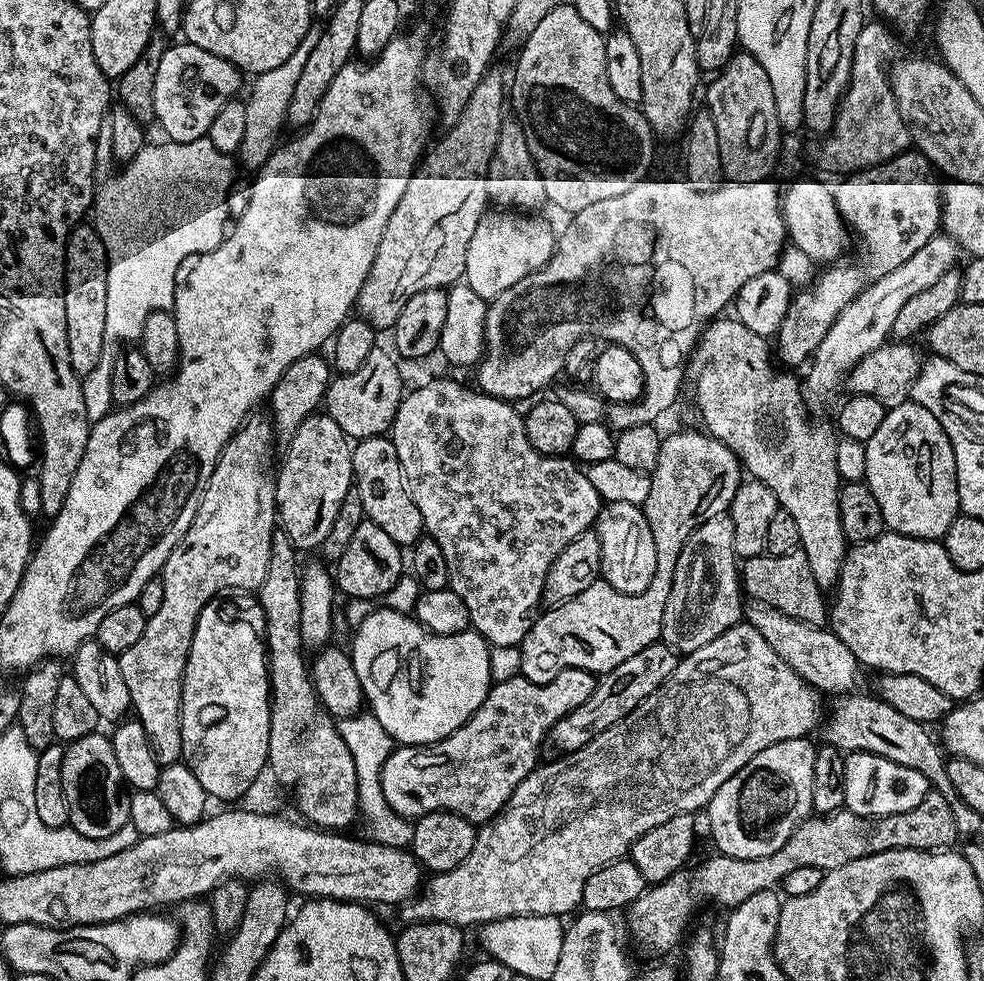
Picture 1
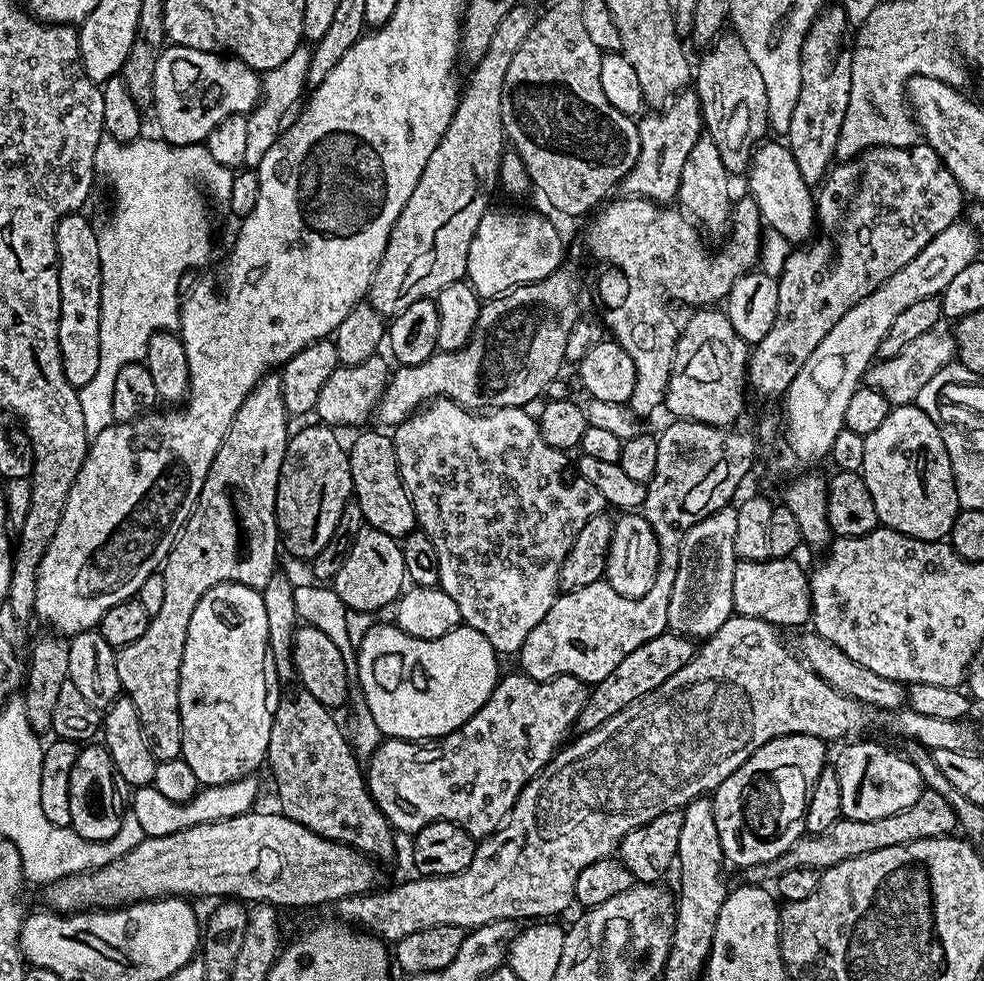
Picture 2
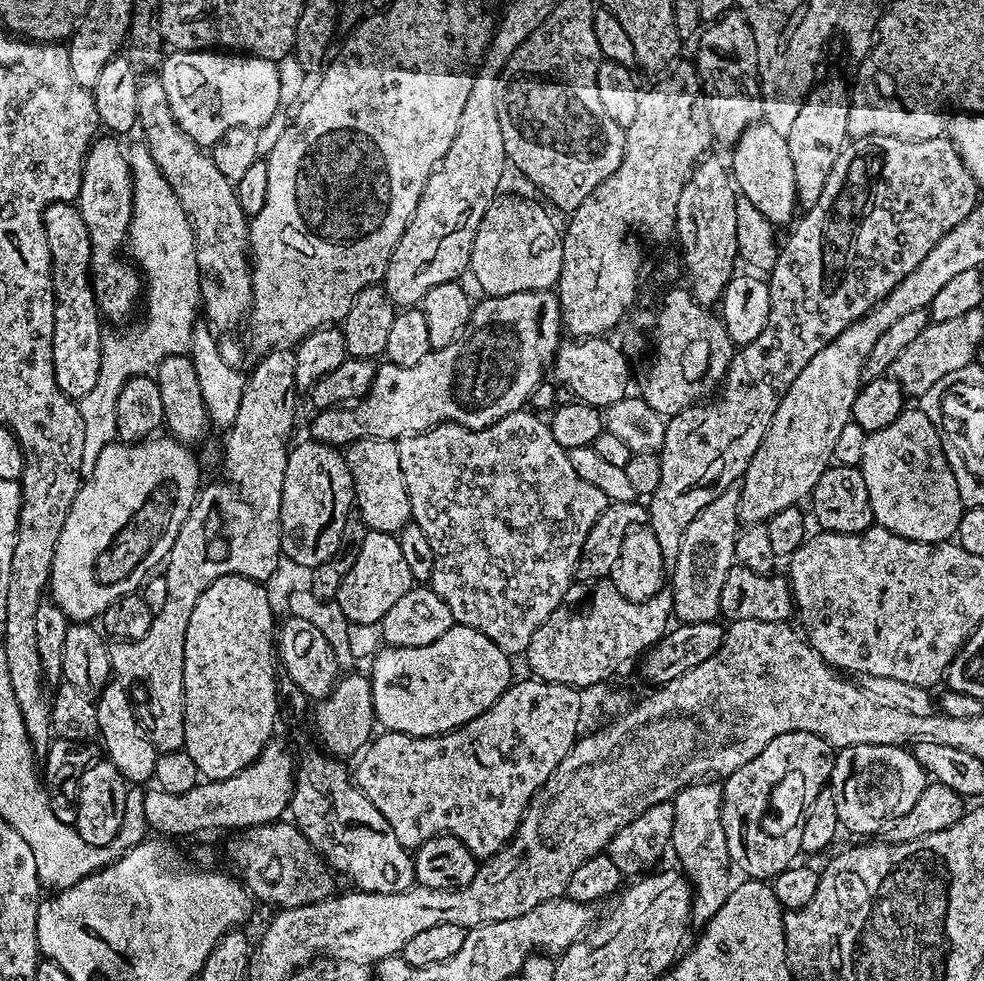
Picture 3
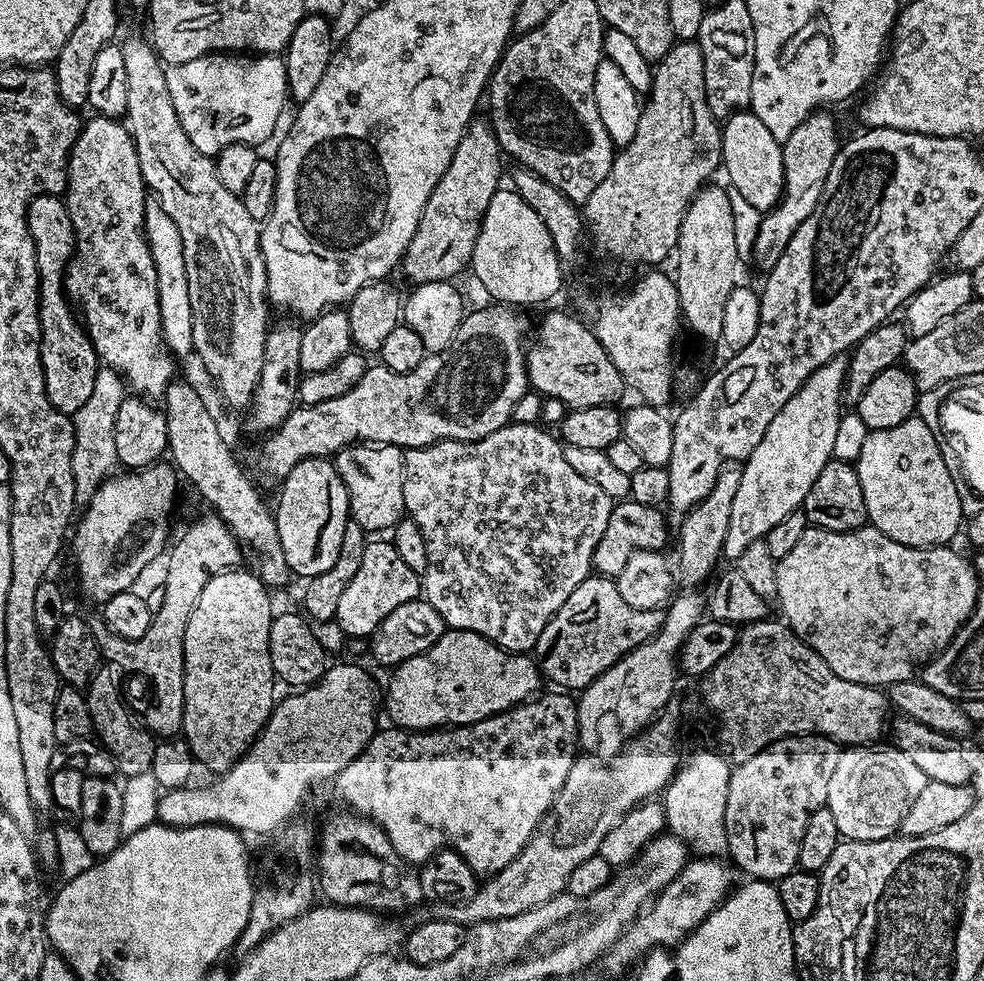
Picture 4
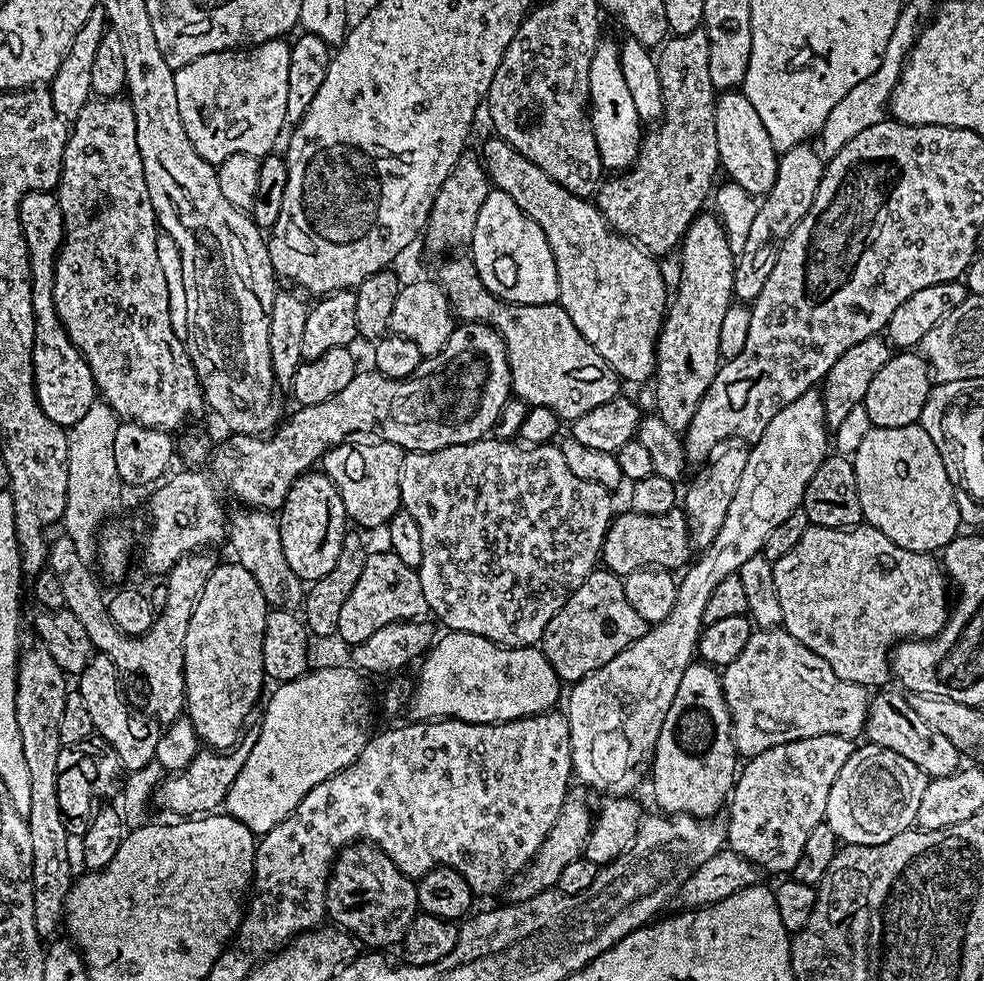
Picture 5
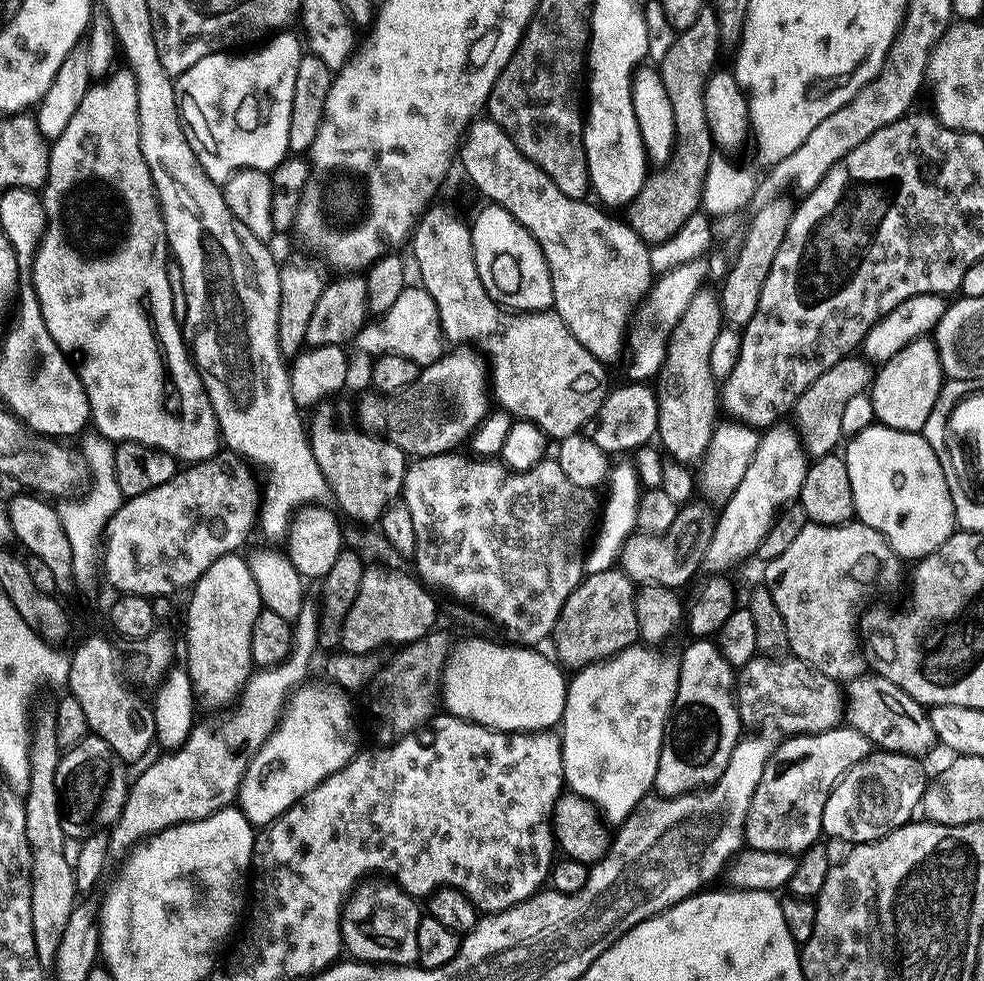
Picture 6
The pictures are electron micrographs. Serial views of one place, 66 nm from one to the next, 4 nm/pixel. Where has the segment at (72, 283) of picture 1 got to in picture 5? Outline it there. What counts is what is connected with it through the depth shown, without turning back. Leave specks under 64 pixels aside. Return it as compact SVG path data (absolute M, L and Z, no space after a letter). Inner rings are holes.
M28 192L20 200L20 229L24 232L24 241L28 247L28 261L32 275L32 313L34 314L34 338L32 342L32 373L36 383L36 401L42 406L46 418L50 422L70 426L90 410L92 404L97 403L98 389L90 366L84 356L72 344L66 334L64 324L58 318L54 306L54 270L56 269L56 255L60 252L60 243L64 241L64 219L60 204L52 192Z

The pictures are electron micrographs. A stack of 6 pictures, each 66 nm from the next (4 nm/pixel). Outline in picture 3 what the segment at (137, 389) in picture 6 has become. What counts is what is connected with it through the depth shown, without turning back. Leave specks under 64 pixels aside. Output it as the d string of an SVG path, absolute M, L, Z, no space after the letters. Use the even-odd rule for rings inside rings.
M104 134L92 141L84 159L78 197L82 222L86 222L92 247L92 289L96 295L96 305L105 321L126 319L135 308L137 311L142 296L142 277L139 271L127 259L120 260L132 217L132 171L128 169L125 149L120 149L116 140L119 139Z

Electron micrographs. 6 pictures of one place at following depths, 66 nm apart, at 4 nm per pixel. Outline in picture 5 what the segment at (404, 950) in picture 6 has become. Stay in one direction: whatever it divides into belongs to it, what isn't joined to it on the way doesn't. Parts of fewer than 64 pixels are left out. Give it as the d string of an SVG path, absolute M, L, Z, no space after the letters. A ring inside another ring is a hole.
M367 842L349 844L336 857L336 862L332 866L332 874L328 878L328 898L332 907L331 919L333 916L337 920L333 921L341 929L352 933L361 945L369 944L372 947L369 949L384 950L380 948L388 948L391 944L399 945L420 912L416 886L417 881L411 876L402 874L402 870L394 866L394 862L381 848Z

